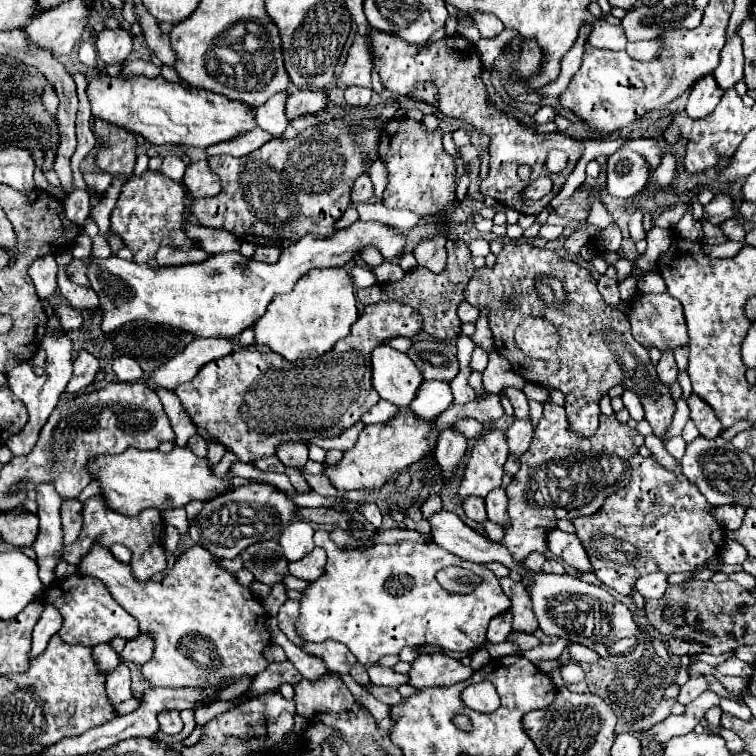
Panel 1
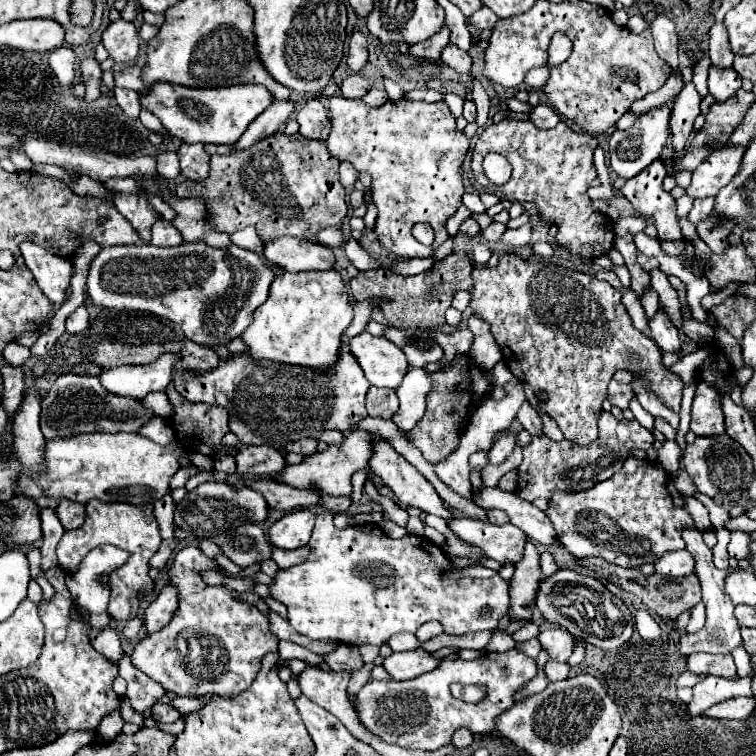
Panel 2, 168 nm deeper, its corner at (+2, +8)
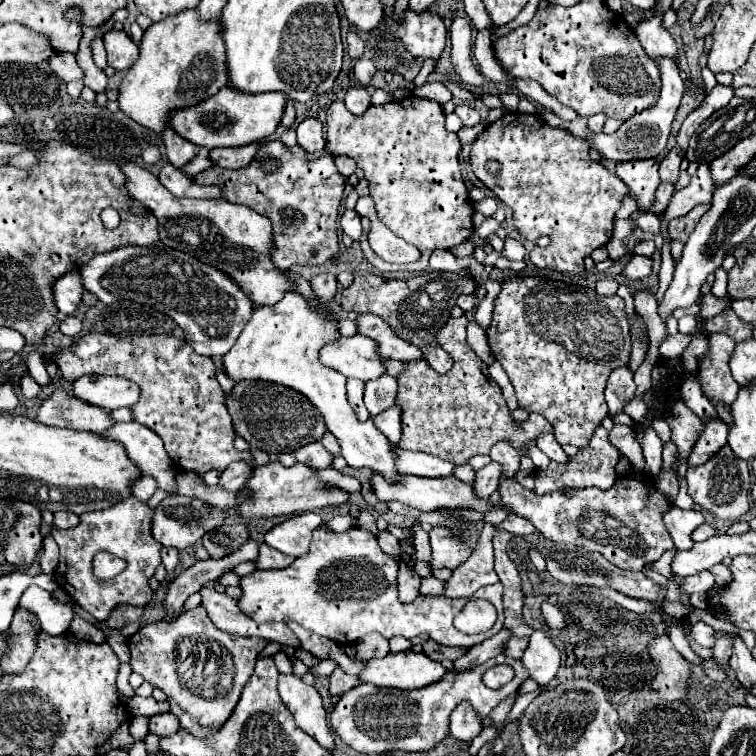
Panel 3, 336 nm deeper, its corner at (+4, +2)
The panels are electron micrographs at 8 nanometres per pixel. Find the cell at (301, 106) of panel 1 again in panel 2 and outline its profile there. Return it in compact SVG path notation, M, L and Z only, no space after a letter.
M276 100L266 112L262 112L256 122L246 130L246 134L242 134L242 138L238 138L238 144L232 144L236 152L240 150L246 150L250 148L252 144L256 144L258 140L278 132L286 122L288 118L294 114L296 110L296 104L290 100L290 102L280 102Z

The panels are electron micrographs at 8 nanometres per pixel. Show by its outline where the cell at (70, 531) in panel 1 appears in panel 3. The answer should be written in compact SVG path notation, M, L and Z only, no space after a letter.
M62 510L62 512L54 512L54 526L56 528L62 528L62 530L68 530L68 528L76 528L78 526L78 516L68 512L68 510Z

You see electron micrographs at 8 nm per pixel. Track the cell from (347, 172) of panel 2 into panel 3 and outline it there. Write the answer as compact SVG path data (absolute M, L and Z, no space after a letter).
M338 156L336 158L336 168L340 170L340 174L344 176L344 178L350 178L352 174L354 174L354 170L356 170L356 162L352 160L352 158L346 158L346 156Z

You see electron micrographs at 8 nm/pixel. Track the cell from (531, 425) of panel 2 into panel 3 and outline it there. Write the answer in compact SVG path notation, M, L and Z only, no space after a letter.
M544 432L536 438L536 446L554 462L564 462L568 460L568 456L564 454L564 450L560 448L560 444L556 442L556 438L552 436L552 432Z

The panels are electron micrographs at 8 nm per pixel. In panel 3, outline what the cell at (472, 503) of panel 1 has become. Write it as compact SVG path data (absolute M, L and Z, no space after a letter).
M394 448L398 456L398 472L422 476L422 478L438 478L438 476L452 476L454 464L444 462L436 456L428 456L424 452L408 452L402 448Z

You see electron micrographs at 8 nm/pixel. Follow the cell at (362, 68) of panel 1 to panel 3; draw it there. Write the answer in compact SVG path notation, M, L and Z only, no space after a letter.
M350 34L348 36L348 54L350 54L352 60L362 58L362 54L364 54L364 42L362 42L362 38L358 34Z

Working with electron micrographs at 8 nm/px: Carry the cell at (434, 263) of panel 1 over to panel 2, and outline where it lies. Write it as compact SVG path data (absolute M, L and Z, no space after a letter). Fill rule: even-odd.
M332 96L328 114L332 122L330 134L326 138L328 152L338 160L348 160L350 164L354 164L358 172L364 170L372 176L372 198L374 198L374 204L378 206L378 218L374 224L378 242L388 252L392 252L398 260L432 256L434 250L448 238L448 232L446 232L448 218L462 204L464 184L462 184L460 166L470 146L470 140L464 136L464 132L456 130L456 122L448 110L448 104L444 100L430 104L424 100L400 98L400 100L386 100L382 106L372 108L362 100L346 100L342 96ZM416 222L428 222L434 228L436 240L430 248L426 248L412 236L410 230Z

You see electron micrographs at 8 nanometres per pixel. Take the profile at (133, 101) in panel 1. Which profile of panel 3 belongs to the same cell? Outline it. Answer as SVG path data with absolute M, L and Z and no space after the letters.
M224 86L212 98L182 110L172 110L168 118L168 128L180 134L184 140L190 140L196 146L204 146L208 150L222 148L222 146L246 146L250 142L266 140L276 126L280 124L284 112L286 96L280 92L266 92L266 94L244 94L236 88Z

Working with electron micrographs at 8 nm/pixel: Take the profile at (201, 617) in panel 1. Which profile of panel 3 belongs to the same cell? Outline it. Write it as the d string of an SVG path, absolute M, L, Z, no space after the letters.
M204 606L186 610L172 622L161 620L149 624L140 634L128 638L132 672L140 674L154 688L164 690L170 712L176 714L180 726L194 736L210 736L228 720L266 644L268 640L258 636L244 638L218 630Z

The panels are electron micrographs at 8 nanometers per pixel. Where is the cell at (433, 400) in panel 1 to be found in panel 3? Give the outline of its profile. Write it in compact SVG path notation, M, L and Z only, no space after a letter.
M394 404L386 412L378 414L374 418L374 424L380 428L380 432L384 432L384 436L390 440L390 444L396 446L402 436L402 408L400 408L400 404Z

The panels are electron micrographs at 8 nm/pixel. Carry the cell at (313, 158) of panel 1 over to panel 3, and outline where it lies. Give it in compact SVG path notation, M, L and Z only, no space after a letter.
M270 140L260 146L258 154L246 168L224 170L220 166L212 166L198 172L194 182L202 186L220 186L224 200L244 204L270 218L274 244L270 250L270 260L282 272L294 264L324 264L340 250L338 206L344 196L346 180L338 174L334 158L324 150L308 154L300 146L286 148L280 140Z

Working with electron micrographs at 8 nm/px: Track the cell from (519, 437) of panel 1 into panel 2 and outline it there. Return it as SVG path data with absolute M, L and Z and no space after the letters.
M502 434L502 436L494 442L492 450L488 452L490 464L502 464L502 462L512 454L514 446L516 446L516 434Z

